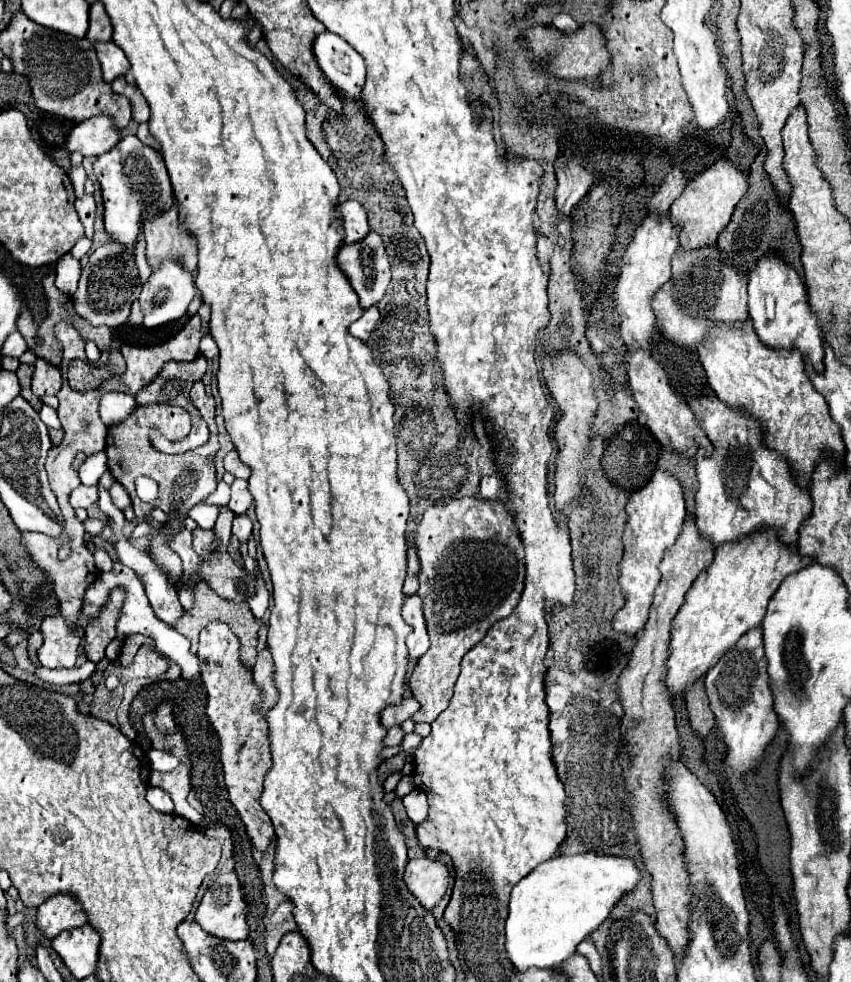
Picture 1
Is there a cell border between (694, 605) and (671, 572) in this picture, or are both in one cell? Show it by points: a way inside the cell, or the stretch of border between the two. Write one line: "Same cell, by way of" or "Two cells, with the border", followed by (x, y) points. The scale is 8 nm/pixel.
Two cells, with the border (669, 654), (668, 647), (672, 621), (678, 614), (680, 607), (684, 604), (686, 595), (694, 586), (696, 579), (712, 564), (715, 555), (714, 551)

